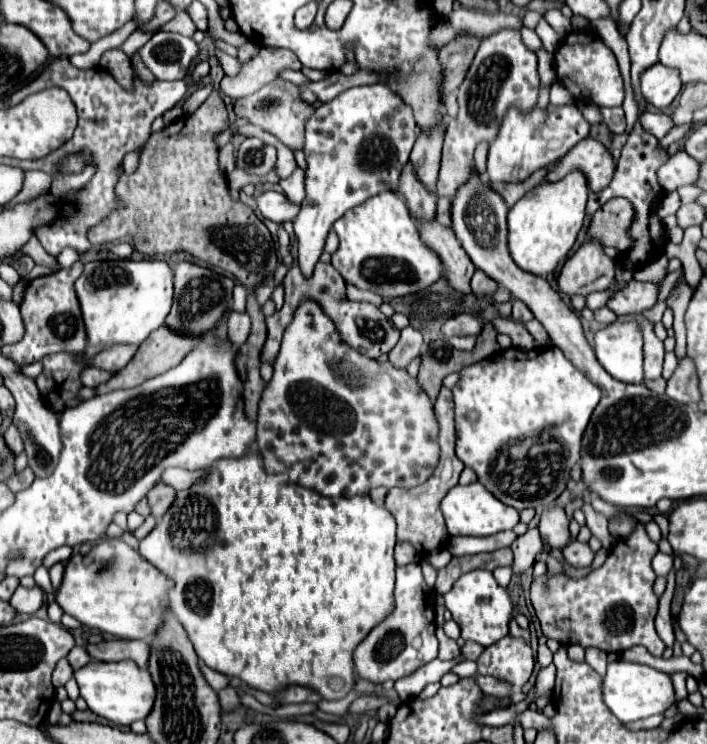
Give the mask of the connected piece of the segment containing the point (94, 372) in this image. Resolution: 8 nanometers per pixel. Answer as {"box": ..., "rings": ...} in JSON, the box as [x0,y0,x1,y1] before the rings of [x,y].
{"box":[82,368,114,386],"rings":[[[86,368],[82,372],[82,382],[84,386],[100,386],[104,384],[106,380],[110,380],[114,376],[114,372],[104,372],[104,370],[98,370],[98,368]]]}

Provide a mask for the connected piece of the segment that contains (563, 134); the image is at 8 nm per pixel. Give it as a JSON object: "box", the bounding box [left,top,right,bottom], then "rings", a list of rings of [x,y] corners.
{"box":[488,104,590,182],"rings":[[[574,104],[548,108],[546,112],[534,108],[530,114],[520,114],[516,108],[510,108],[502,120],[498,138],[490,144],[488,176],[492,182],[524,182],[532,172],[568,154],[568,150],[588,138],[588,134],[590,122]]]}

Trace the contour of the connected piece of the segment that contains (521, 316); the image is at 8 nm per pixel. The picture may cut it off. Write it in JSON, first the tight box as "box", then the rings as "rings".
{"box":[512,300,534,322],"rings":[[[514,300],[512,304],[514,304],[514,308],[512,308],[512,318],[514,318],[514,320],[518,320],[518,322],[528,322],[528,320],[534,318],[534,314],[530,312],[530,308],[528,308],[526,304],[522,304],[520,300]]]}

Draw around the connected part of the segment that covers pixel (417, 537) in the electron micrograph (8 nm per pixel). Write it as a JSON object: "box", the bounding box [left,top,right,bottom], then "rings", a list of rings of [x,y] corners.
{"box":[384,388,464,554],"rings":[[[442,388],[438,398],[436,398],[436,418],[440,422],[440,434],[438,434],[438,442],[440,442],[440,464],[434,470],[434,474],[430,476],[430,480],[426,480],[424,484],[420,484],[418,488],[410,488],[410,490],[400,490],[400,488],[392,488],[384,500],[386,510],[394,516],[396,520],[396,534],[398,540],[406,540],[410,542],[418,554],[428,554],[432,550],[438,550],[442,546],[446,546],[450,534],[446,530],[444,518],[442,518],[442,510],[440,510],[440,502],[442,498],[450,492],[450,488],[454,488],[458,484],[458,476],[464,470],[464,464],[456,458],[454,454],[454,442],[456,442],[456,430],[454,430],[454,402],[452,402],[452,390]]]}

